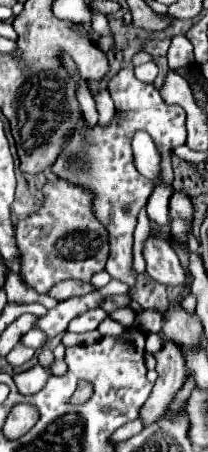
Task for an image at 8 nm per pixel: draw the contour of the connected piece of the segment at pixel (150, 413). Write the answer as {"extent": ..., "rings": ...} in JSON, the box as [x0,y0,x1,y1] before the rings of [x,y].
{"extent":[139,334,187,428],"rings":[[[161,334],[161,340],[163,340],[163,348],[155,354],[155,360],[157,360],[155,370],[159,378],[145,406],[141,406],[141,414],[139,414],[141,422],[145,422],[143,428],[151,426],[153,422],[157,422],[157,418],[165,416],[165,410],[169,410],[169,402],[173,402],[173,394],[181,390],[187,378],[185,354],[181,346],[177,346],[175,342],[169,342],[163,334]]]}

